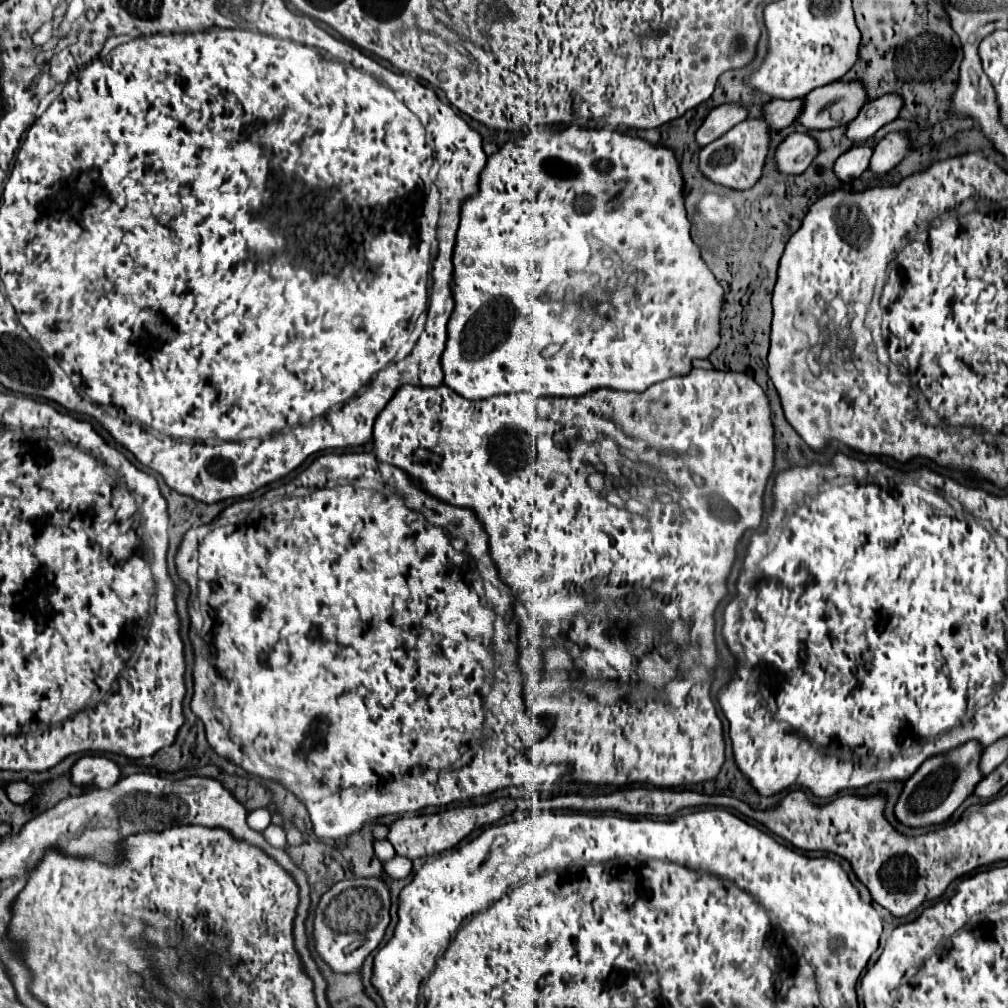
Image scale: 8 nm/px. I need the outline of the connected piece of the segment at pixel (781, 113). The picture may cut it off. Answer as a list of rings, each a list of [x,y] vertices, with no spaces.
[[[774,99],[766,105],[764,119],[768,119],[774,131],[780,131],[784,127],[790,127],[798,119],[802,109],[804,109],[804,99],[792,99],[792,101]]]

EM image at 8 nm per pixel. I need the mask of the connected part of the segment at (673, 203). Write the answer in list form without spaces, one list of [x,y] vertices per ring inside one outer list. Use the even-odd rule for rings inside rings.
[[[570,125],[562,131],[534,131],[516,141],[508,141],[500,151],[488,157],[486,167],[480,173],[478,191],[470,199],[462,201],[460,227],[454,247],[452,297],[454,313],[448,321],[448,341],[442,353],[444,385],[472,401],[518,391],[554,397],[586,395],[596,389],[644,391],[664,379],[688,375],[692,371],[694,359],[706,359],[720,345],[720,309],[724,301],[724,289],[712,275],[710,267],[700,255],[700,249],[690,237],[690,221],[686,219],[684,209],[684,177],[674,151],[670,147],[652,145],[644,139],[620,135],[608,129]],[[602,277],[628,277],[628,285],[610,291],[614,285],[598,285]],[[548,347],[556,347],[556,353],[548,355]]]

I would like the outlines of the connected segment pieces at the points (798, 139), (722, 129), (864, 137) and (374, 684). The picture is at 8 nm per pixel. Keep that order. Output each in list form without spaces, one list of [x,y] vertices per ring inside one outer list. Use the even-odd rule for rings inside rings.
[[[792,133],[776,151],[776,165],[782,173],[804,173],[818,157],[820,145],[808,133]]]
[[[740,103],[718,105],[718,107],[714,107],[710,111],[710,115],[706,117],[706,121],[698,129],[696,139],[704,147],[704,145],[716,141],[718,137],[722,137],[728,129],[732,129],[734,125],[738,125],[746,117],[748,117],[748,109],[744,105],[740,105]]]
[[[884,95],[880,99],[868,101],[866,107],[860,111],[860,115],[848,123],[848,137],[856,143],[864,143],[872,139],[872,135],[894,121],[904,107],[904,99],[900,95]]]
[[[372,452],[325,453],[320,455],[306,471],[303,471],[302,475],[300,475],[296,481],[292,481],[290,485],[284,485],[284,487],[280,487],[280,489],[276,489],[276,491],[272,491],[272,493],[268,493],[268,495],[264,495],[264,497],[260,497],[260,499],[244,499],[244,501],[238,501],[238,503],[230,505],[226,511],[220,513],[220,517],[218,517],[212,525],[208,525],[208,527],[196,527],[196,529],[188,531],[188,535],[184,535],[184,543],[180,545],[180,551],[178,551],[178,555],[176,555],[176,565],[178,565],[180,577],[182,577],[184,581],[188,581],[191,590],[188,602],[190,603],[190,609],[188,609],[188,613],[190,613],[190,621],[192,621],[192,643],[194,643],[194,651],[196,651],[196,669],[194,669],[194,697],[192,697],[190,707],[192,707],[192,711],[202,719],[202,723],[204,723],[204,727],[206,727],[208,743],[212,745],[212,749],[214,749],[218,755],[222,755],[222,757],[226,757],[228,761],[232,761],[232,763],[244,767],[248,773],[258,775],[258,777],[264,777],[264,779],[280,781],[288,791],[292,791],[292,793],[308,807],[308,813],[310,813],[310,819],[312,819],[316,837],[320,837],[320,839],[344,839],[344,837],[348,837],[350,833],[360,831],[364,823],[370,823],[370,821],[374,821],[376,817],[384,817],[384,815],[392,815],[392,813],[402,815],[402,813],[408,813],[408,811],[416,811],[416,817],[418,817],[418,815],[442,813],[442,811],[454,809],[454,807],[471,807],[471,800],[473,798],[478,797],[478,795],[488,795],[488,793],[504,789],[504,787],[508,787],[508,783],[512,783],[512,785],[554,783],[564,771],[568,771],[568,767],[556,767],[556,765],[544,767],[544,765],[534,765],[534,763],[530,763],[523,754],[524,750],[530,747],[530,743],[532,743],[534,739],[540,739],[540,737],[544,737],[544,735],[548,733],[548,727],[544,727],[544,725],[534,725],[534,723],[528,719],[528,715],[524,713],[524,701],[522,701],[522,673],[520,673],[520,669],[518,669],[518,663],[512,663],[512,657],[506,657],[506,611],[510,611],[510,615],[512,615],[512,605],[506,603],[506,585],[500,581],[500,575],[498,575],[498,571],[496,571],[496,567],[494,567],[494,563],[492,563],[492,559],[490,559],[490,555],[488,555],[488,535],[484,535],[484,527],[480,527],[480,523],[478,523],[476,515],[472,515],[472,511],[462,509],[462,507],[454,507],[454,505],[444,505],[442,501],[438,501],[438,499],[434,499],[434,497],[428,497],[428,493],[420,491],[404,471],[400,471],[400,469],[396,469],[396,467],[392,467],[390,464],[377,461]],[[334,478],[339,479],[339,481],[342,480],[345,483],[354,484],[356,487],[354,487],[354,485],[336,485],[336,487],[328,489],[328,487],[334,485]],[[296,487],[312,487],[312,489],[316,487],[316,489],[314,489],[310,495],[306,495],[306,497],[294,497],[292,493],[294,493]],[[460,553],[466,553],[466,555],[470,557],[470,561],[472,561],[474,569],[480,573],[480,579],[482,579],[482,581],[478,579],[478,573],[476,573],[474,569],[470,569],[468,557],[466,557],[466,555],[460,555]]]

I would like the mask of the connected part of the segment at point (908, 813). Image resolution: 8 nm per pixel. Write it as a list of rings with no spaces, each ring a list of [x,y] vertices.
[[[968,741],[960,747],[954,747],[942,755],[934,755],[932,759],[924,761],[922,767],[906,781],[902,795],[896,803],[896,817],[900,823],[908,827],[926,827],[944,823],[950,815],[964,803],[968,795],[972,795],[974,787],[982,781],[980,771],[980,757],[984,747],[976,741]]]

